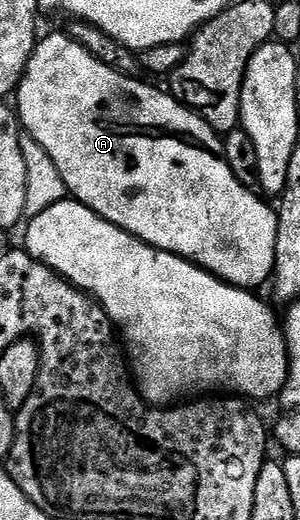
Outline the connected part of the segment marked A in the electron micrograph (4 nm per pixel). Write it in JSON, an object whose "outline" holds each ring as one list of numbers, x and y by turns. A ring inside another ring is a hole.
{"outline":[[66,32,51,33,47,38,40,40,35,49,31,52,31,58,19,78,17,98,17,112,26,136,32,137,45,151,49,151,49,159,57,163,57,171,61,171,61,179,65,179,65,187,68,194,74,200,80,201,85,207,93,210,98,217,105,218,119,229,132,233,136,239,160,249,166,253,173,253,177,257,184,257,192,265,198,265,200,269,215,274,220,281,229,285,236,285,239,289,248,291,258,290,258,285,263,285,272,280,275,271,275,248,277,247,277,223,279,214,274,208,271,209,262,201,264,198,258,192,247,189,229,171,229,163,223,155,223,142,220,134,210,129,204,123,202,117,193,109,188,109,182,101,176,99,170,92,162,93,151,85,146,85,146,80,126,77,117,71,109,71,105,63,97,63,85,47,81,47]]}

